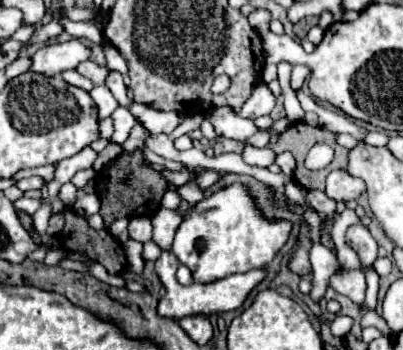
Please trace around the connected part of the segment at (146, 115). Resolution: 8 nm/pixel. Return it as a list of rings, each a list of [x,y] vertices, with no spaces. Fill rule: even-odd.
[[[133,102],[129,106],[129,110],[133,112],[133,116],[147,128],[147,132],[151,134],[159,134],[159,132],[173,132],[185,118],[185,114],[179,114],[179,112],[159,112],[159,110],[153,110],[145,104],[137,104]]]

